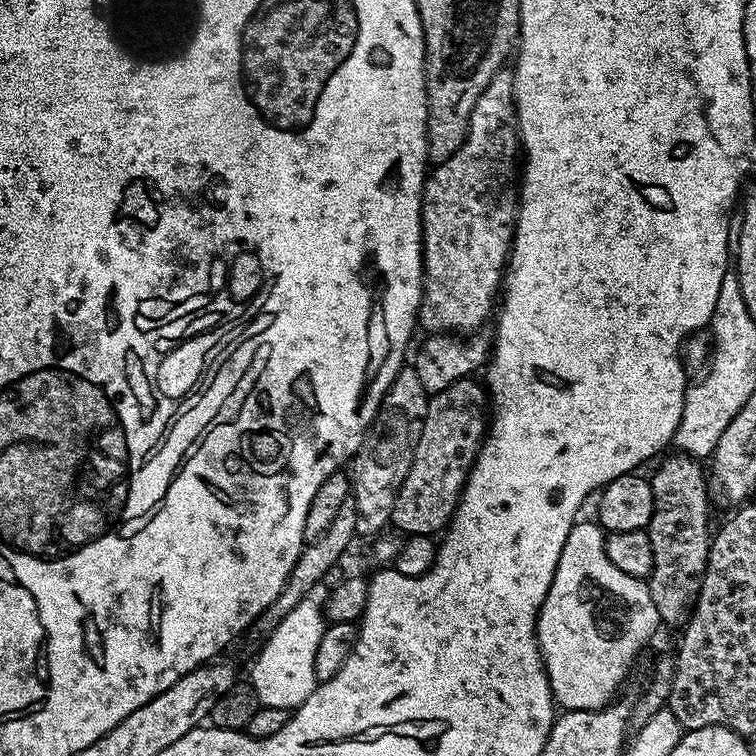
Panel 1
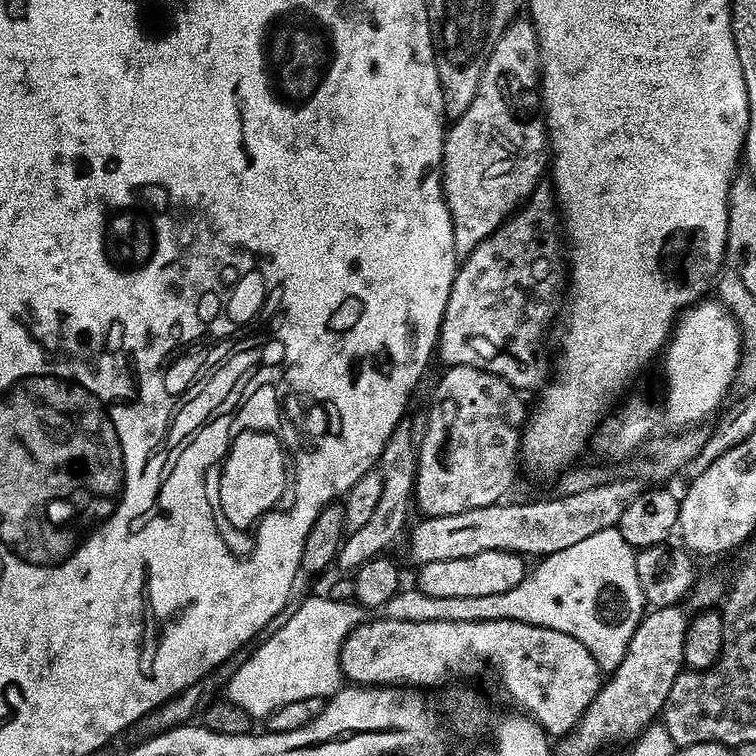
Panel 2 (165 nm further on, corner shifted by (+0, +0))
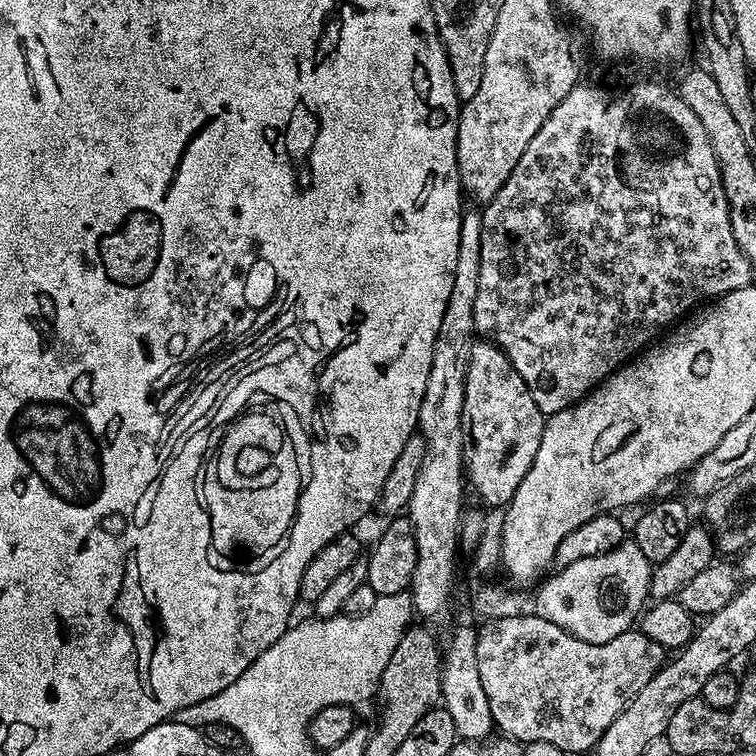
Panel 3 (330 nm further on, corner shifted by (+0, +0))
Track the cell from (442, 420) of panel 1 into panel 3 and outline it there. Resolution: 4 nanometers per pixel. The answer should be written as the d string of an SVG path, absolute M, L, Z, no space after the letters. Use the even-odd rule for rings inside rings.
M480 338L468 355L466 366L466 394L462 402L462 446L466 484L476 491L481 505L489 509L503 509L514 490L520 488L522 478L538 454L546 417L538 410L530 390L514 370L510 358L497 344Z

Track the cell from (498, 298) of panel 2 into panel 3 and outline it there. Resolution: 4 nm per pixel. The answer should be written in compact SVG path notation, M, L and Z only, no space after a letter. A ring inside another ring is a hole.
M636 80L617 92L611 92L600 84L584 83L575 84L570 94L550 110L546 122L542 122L538 134L530 138L530 146L526 146L522 158L518 158L518 166L510 170L510 178L506 178L502 190L483 205L481 215L481 265L478 269L478 294L474 301L475 335L489 344L497 344L506 358L510 358L514 370L522 374L530 390L530 398L534 398L538 410L545 417L583 400L600 381L629 358L635 357L673 322L713 298L749 287L754 277L754 271L731 232L731 217L714 151L690 106L671 87L668 89L656 80Z

